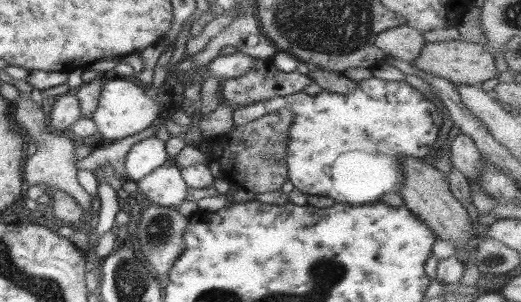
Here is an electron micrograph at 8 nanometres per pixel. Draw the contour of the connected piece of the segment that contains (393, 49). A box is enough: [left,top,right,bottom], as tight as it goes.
[375,26,426,62]

